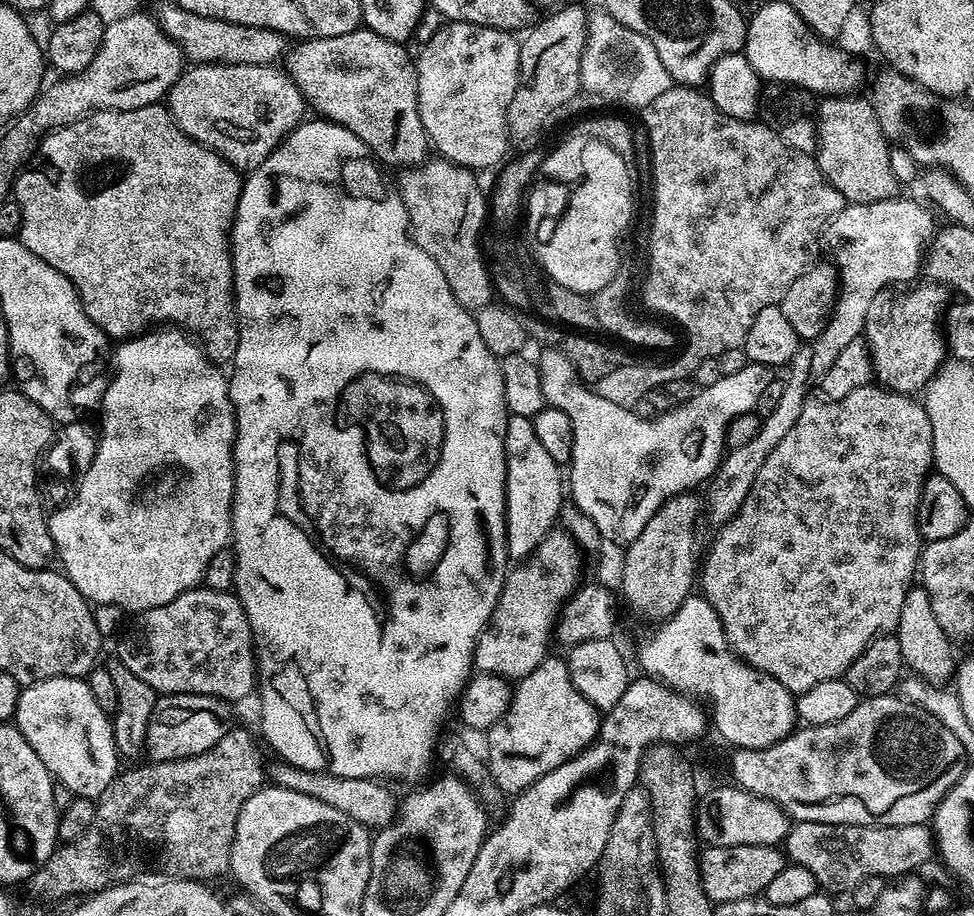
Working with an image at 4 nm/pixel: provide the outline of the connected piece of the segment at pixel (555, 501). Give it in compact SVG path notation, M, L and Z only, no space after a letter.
M509 415L504 439L504 453L506 454L506 478L502 482L502 487L506 490L504 531L508 543L508 555L513 561L523 562L546 539L549 532L557 527L561 519L560 507L566 503L566 480L562 475L561 465L556 464L554 458L550 458L550 454L542 446L542 442L538 442L538 434L534 434L534 426L529 417Z

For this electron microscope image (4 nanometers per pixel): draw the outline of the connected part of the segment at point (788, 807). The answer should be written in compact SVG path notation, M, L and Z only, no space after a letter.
M948 772L948 776L940 776L940 780L936 780L936 784L932 784L932 788L924 788L924 792L920 792L920 796L908 796L908 800L904 800L904 804L900 804L900 808L892 808L892 812L888 812L888 816L884 816L884 812L872 812L872 808L865 804L860 796L851 793L836 793L833 796L824 796L819 800L778 800L776 804L796 822L812 821L815 824L830 825L918 825L927 823L931 819L937 805L953 788L957 780L956 772Z

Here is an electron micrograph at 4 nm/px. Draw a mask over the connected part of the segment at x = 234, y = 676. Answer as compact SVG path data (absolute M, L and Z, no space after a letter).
M203 586L191 588L188 592L178 594L178 598L174 598L170 602L166 602L166 606L154 606L150 610L139 613L135 617L136 620L128 628L128 633L120 640L116 652L119 663L126 666L126 670L130 670L130 674L134 674L138 678L142 678L142 682L146 682L146 686L150 686L157 694L165 696L173 696L174 694L198 694L199 696L218 696L222 700L235 702L235 700L244 700L248 695L253 695L254 689L258 684L256 674L256 653L252 646L252 631L250 630L250 622L246 618L246 610L240 605L239 598L231 591L215 592Z

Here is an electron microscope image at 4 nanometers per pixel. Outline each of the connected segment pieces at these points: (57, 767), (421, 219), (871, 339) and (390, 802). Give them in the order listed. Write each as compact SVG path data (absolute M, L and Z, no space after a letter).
M59 676L23 685L14 723L22 738L30 742L34 754L42 758L42 766L50 770L53 781L66 786L73 797L95 802L117 776L118 753L112 720L98 706L87 679Z
M429 158L423 164L403 169L399 176L398 191L408 211L412 240L438 262L438 270L446 274L447 288L454 290L454 298L469 310L493 303L492 276L482 251L489 201L485 189L483 192L472 177L473 169L445 158Z
M927 283L912 286L917 288L902 293L893 304L881 299L868 313L863 335L872 355L875 383L881 388L905 394L923 393L945 363L946 332L942 321L950 307L950 292L942 284Z
M276 762L276 765L271 765L270 768L270 780L275 787L285 788L286 790L294 790L298 794L306 794L310 798L318 798L318 802L326 802L326 806L334 806L334 810L342 810L342 814L346 814L350 818L354 818L354 822L358 822L362 827L367 828L369 830L379 830L384 828L386 825L392 823L393 820L396 819L396 813L398 811L398 800L397 797L392 797L392 792L388 788L383 788L381 781L379 779L375 780L367 780L366 778L342 778L341 776L335 776L334 774L330 774L329 772L311 772L310 770L302 770L298 766L294 766L293 764L286 764L283 762Z

